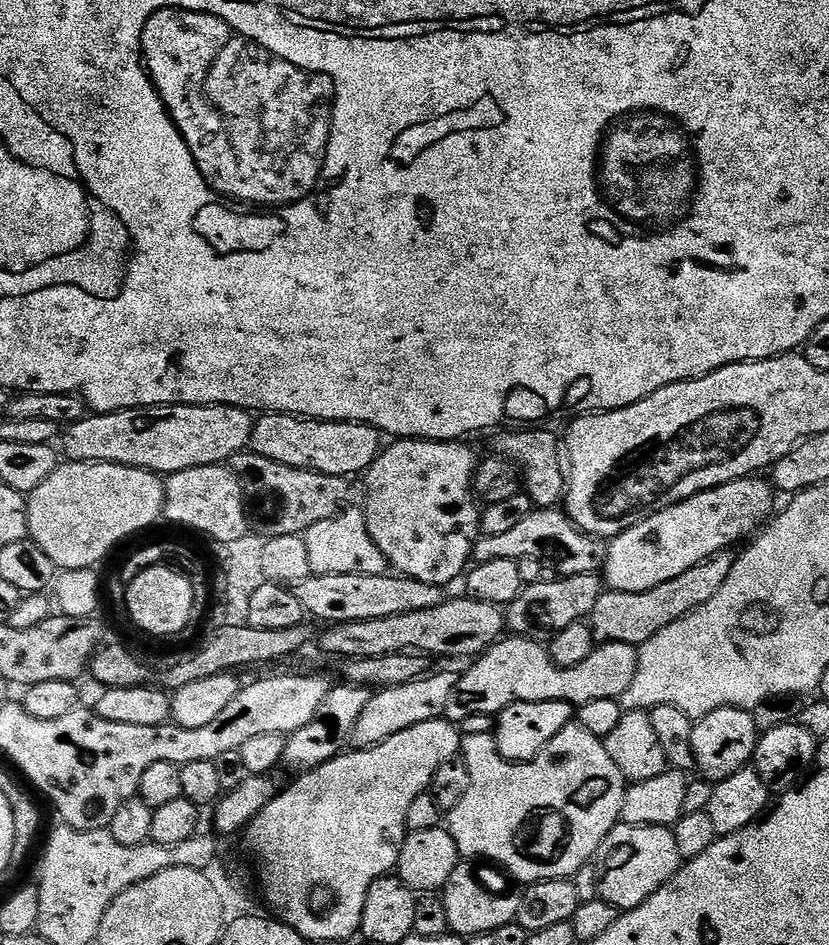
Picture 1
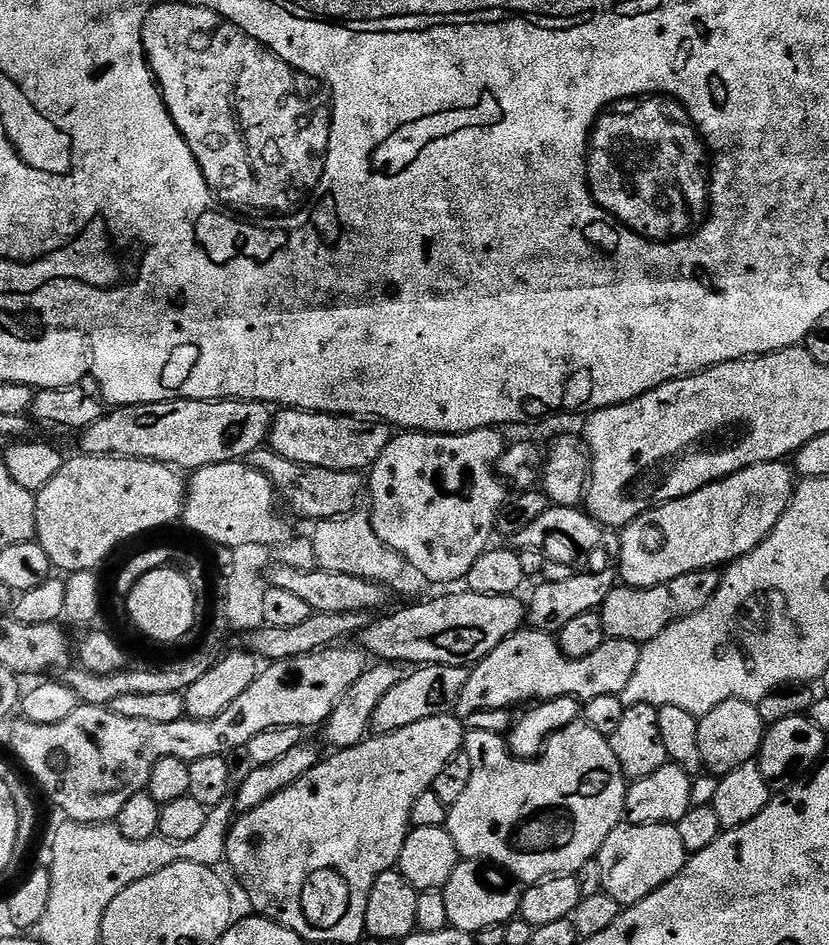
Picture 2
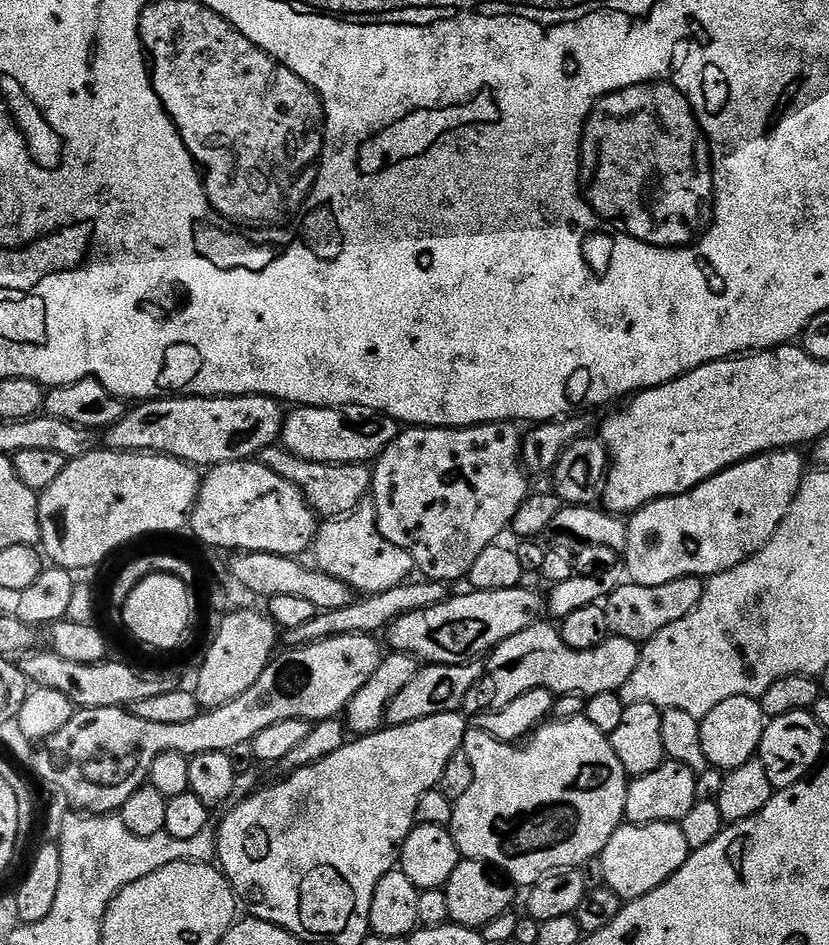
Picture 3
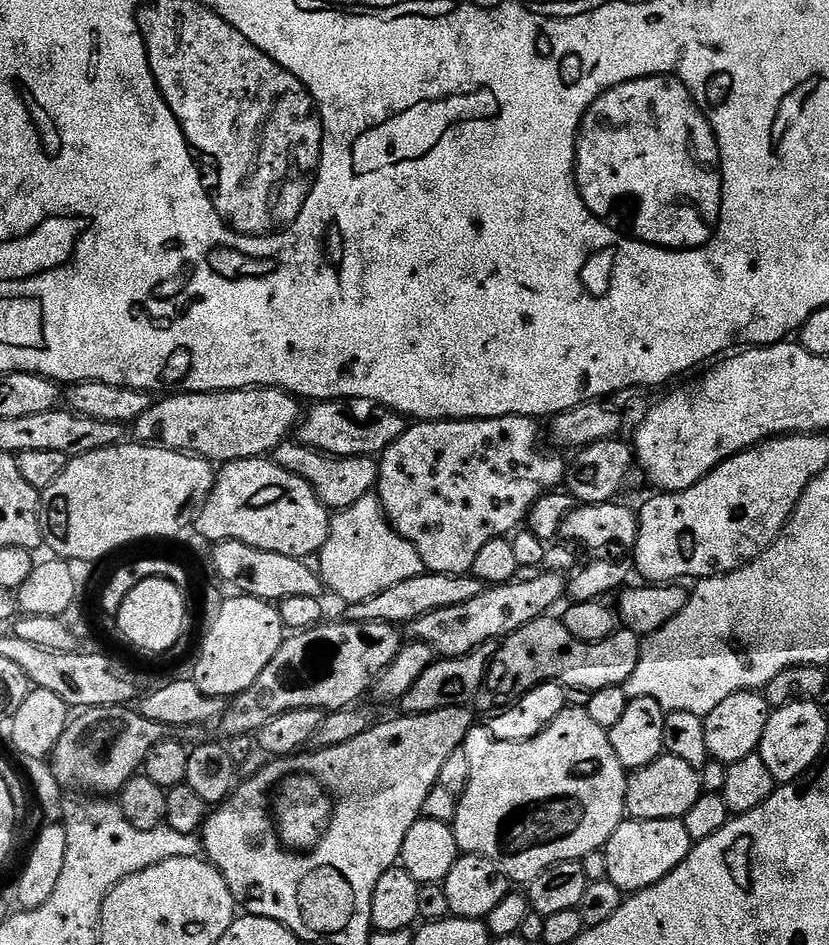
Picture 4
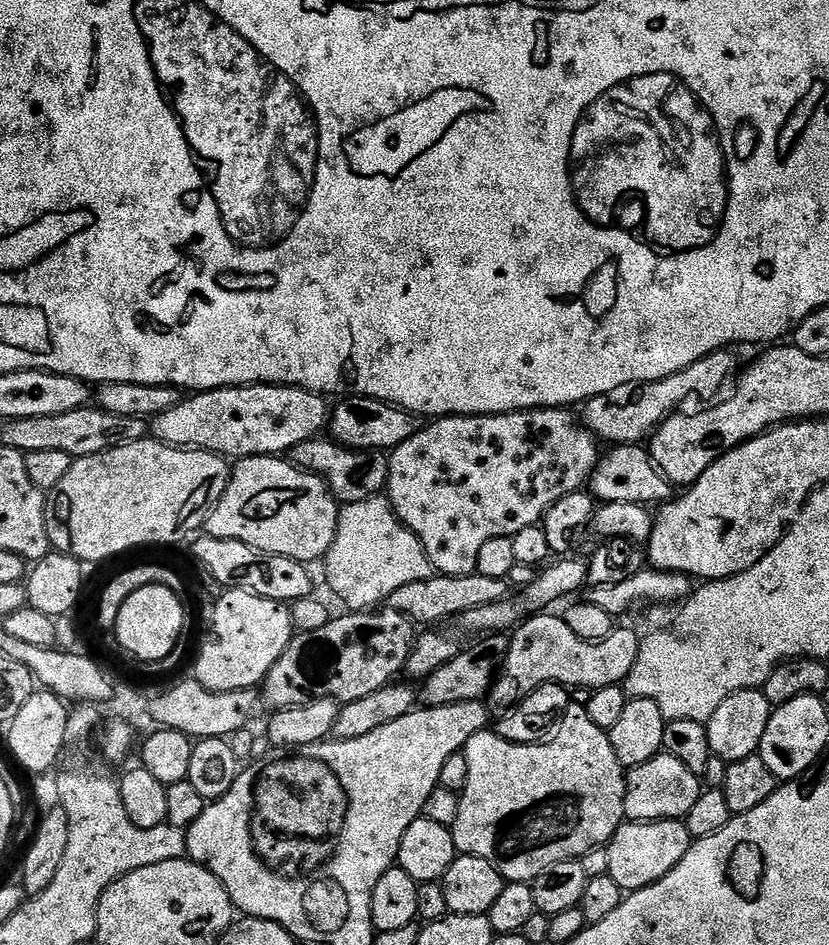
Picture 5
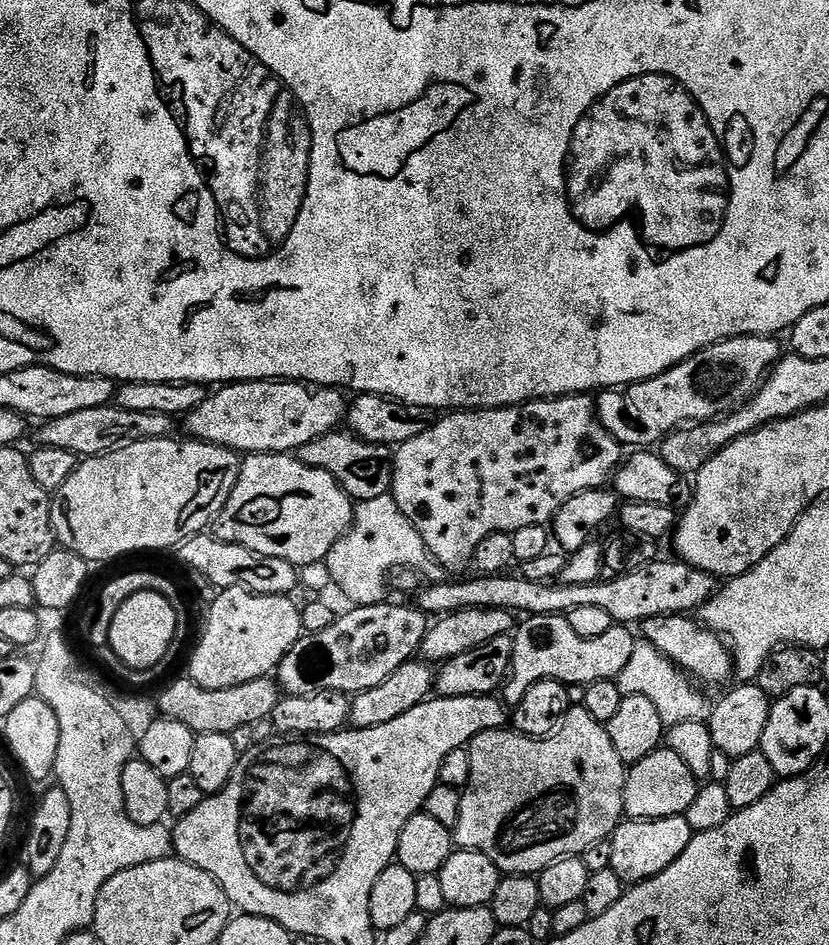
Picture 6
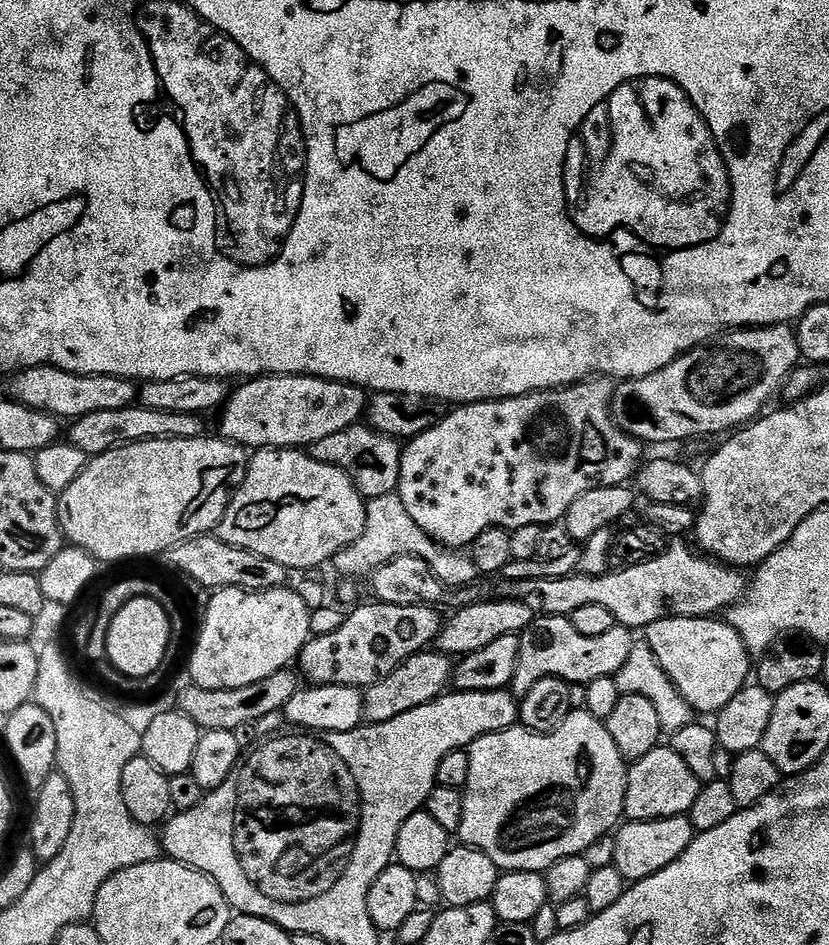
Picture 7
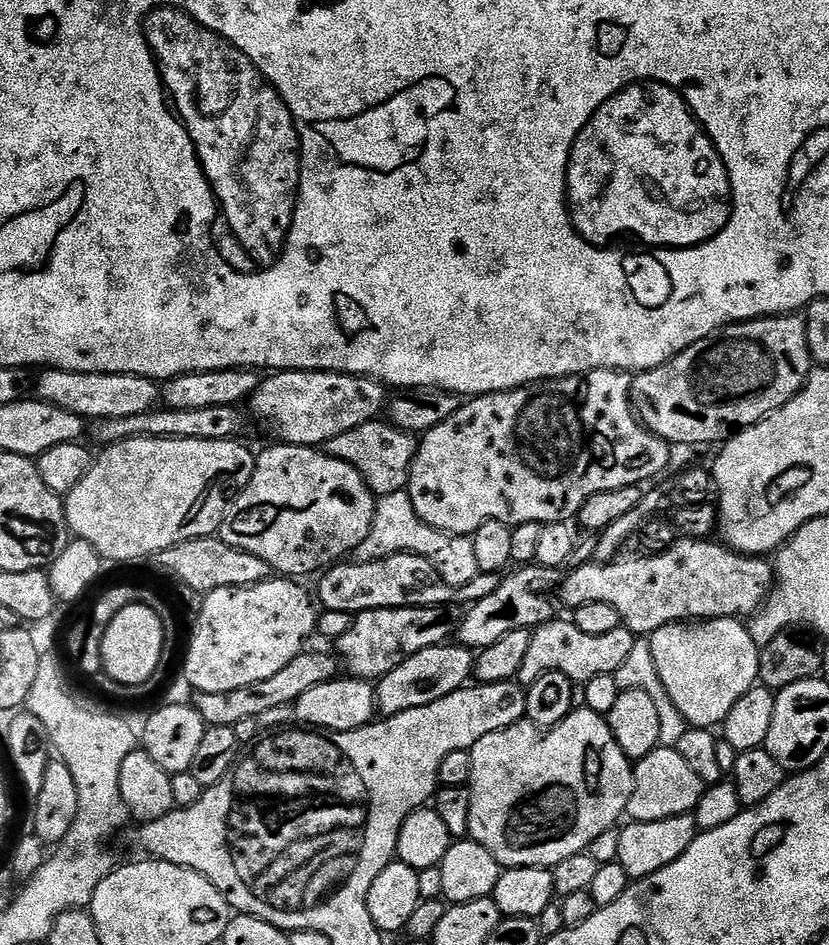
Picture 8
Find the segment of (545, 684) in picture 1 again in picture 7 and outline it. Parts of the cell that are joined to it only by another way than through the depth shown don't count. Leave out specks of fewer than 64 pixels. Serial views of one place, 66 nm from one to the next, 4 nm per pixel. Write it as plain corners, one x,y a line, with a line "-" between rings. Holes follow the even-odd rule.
537,615
532,625
519,635
518,666
510,691
513,696
523,698
543,679
560,679
568,685
587,685
598,678
615,677
616,672
626,666
626,658
630,658
634,643
632,636
633,629
618,626
607,634
598,634
598,638
586,638
586,634
578,634
578,630
574,630
569,617

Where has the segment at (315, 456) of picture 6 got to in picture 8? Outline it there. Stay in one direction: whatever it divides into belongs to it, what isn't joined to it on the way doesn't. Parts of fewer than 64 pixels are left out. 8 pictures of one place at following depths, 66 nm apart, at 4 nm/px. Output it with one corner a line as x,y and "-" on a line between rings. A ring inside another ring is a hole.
377,418
355,430
346,430
346,434
338,434
338,438
330,438
326,451
342,462
350,462
350,466
362,474
366,486
370,486
372,493
379,498
407,489
417,447
418,440
413,433
395,428
387,419

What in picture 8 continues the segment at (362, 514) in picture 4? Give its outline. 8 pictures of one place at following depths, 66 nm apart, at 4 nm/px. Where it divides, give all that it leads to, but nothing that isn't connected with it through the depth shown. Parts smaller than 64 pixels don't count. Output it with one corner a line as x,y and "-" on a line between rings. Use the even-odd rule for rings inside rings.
407,491
386,494
377,499
370,534
366,534
363,542
356,547
354,556
357,561
370,563
372,560
385,559
387,556
400,553
412,553
428,559
440,572
445,582
454,588
466,586
481,573
476,561
472,537
452,536
449,532
443,532
422,522
422,518
418,518
418,510
414,510
414,502
410,502

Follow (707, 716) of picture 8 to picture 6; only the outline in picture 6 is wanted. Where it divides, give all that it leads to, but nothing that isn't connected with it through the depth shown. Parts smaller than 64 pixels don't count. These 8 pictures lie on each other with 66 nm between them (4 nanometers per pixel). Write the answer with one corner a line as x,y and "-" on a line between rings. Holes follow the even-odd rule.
688,614
655,616
643,621
643,628
643,639
652,643
659,652
667,656
669,660
674,661
678,667
683,668
689,677
695,678
701,685
720,684
733,675
734,661
725,637
713,632
699,619

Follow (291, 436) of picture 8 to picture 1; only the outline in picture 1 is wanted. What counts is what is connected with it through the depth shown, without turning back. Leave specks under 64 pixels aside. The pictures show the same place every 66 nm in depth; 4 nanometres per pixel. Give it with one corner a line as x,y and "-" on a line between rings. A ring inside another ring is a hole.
159,404
85,415
83,420
63,429
62,440
64,436
64,452
68,455
65,457
73,464
121,464
157,474
171,474
198,466
227,465
234,454
251,445
253,423
254,416
249,409
229,404

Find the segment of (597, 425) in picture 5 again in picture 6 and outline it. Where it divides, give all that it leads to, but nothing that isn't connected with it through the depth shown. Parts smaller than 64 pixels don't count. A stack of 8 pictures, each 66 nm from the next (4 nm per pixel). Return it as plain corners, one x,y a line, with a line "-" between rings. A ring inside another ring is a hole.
731,336
728,340
719,340
717,344
706,346
701,352
695,352
681,364
674,365
670,370
654,378
627,385
623,390
601,391
594,400
596,417
602,422
604,429
622,446
632,450
651,449
674,431
697,422
727,416
728,413
735,412
737,408
748,403
782,359
780,342
779,339
770,336

